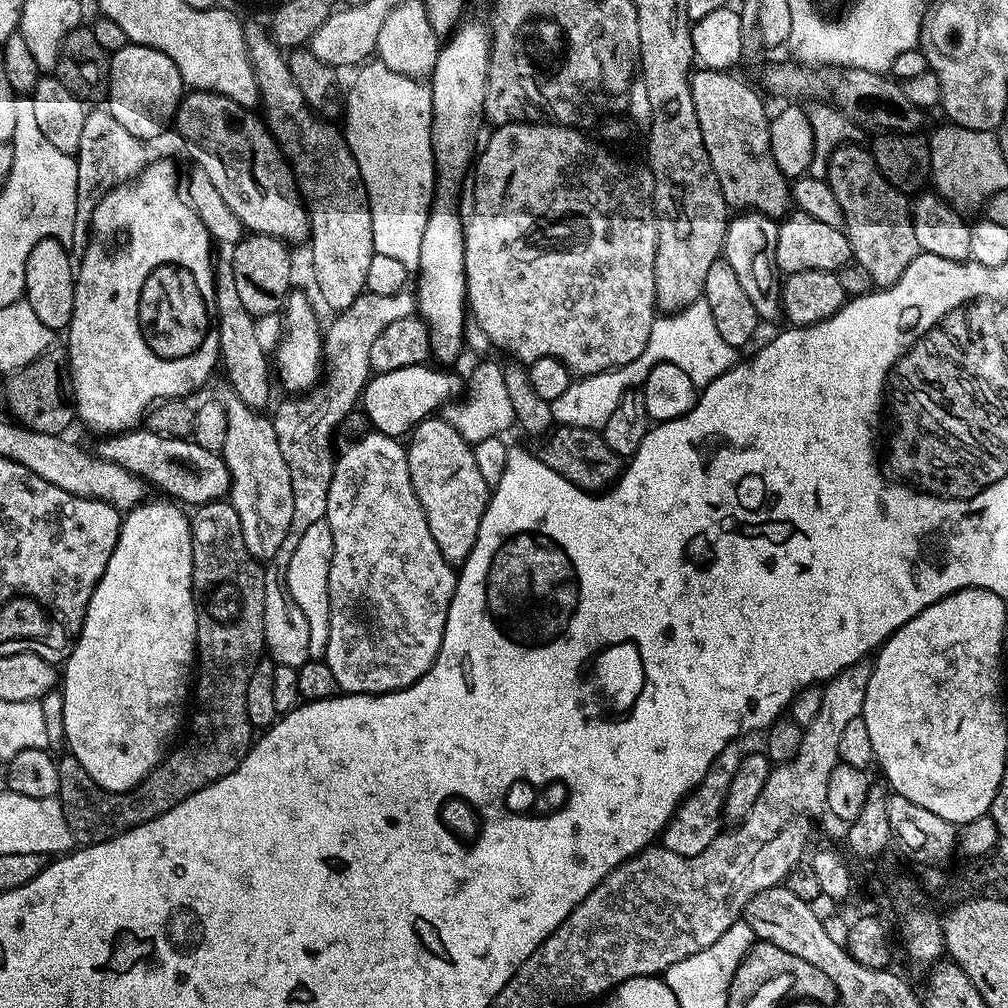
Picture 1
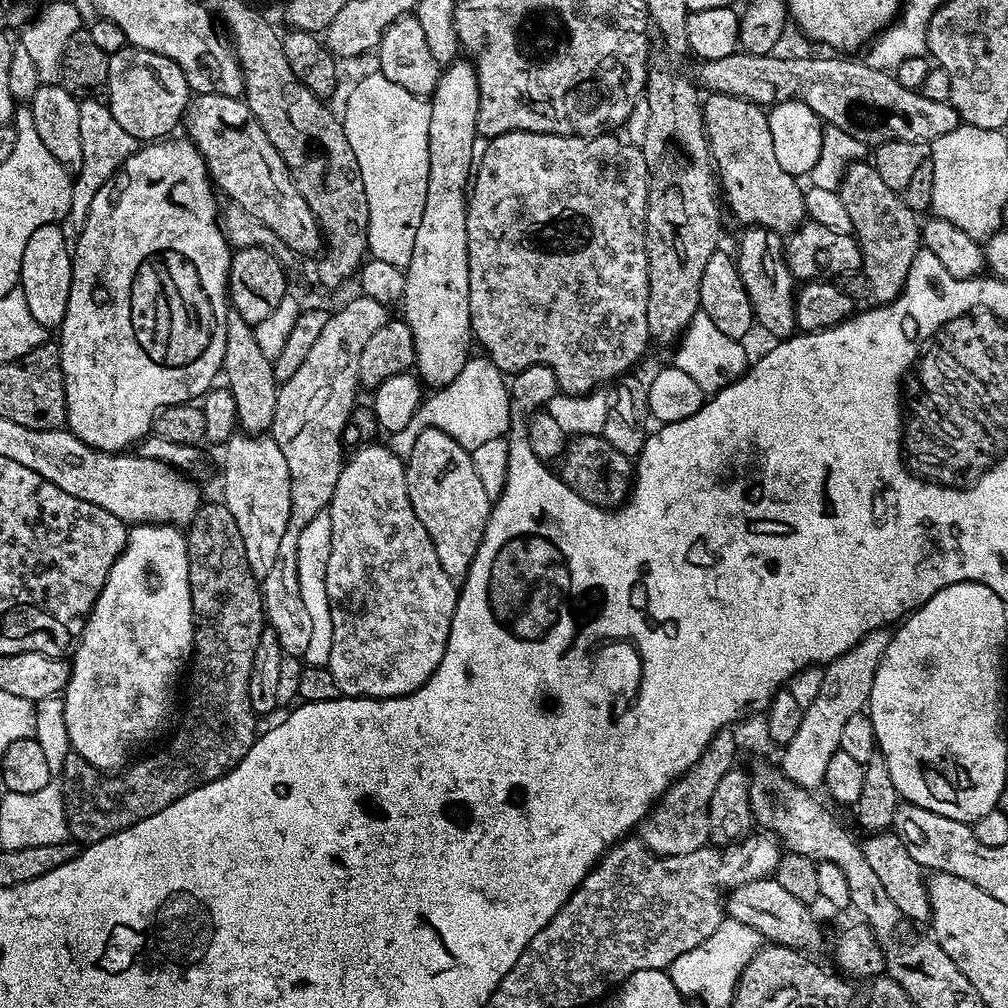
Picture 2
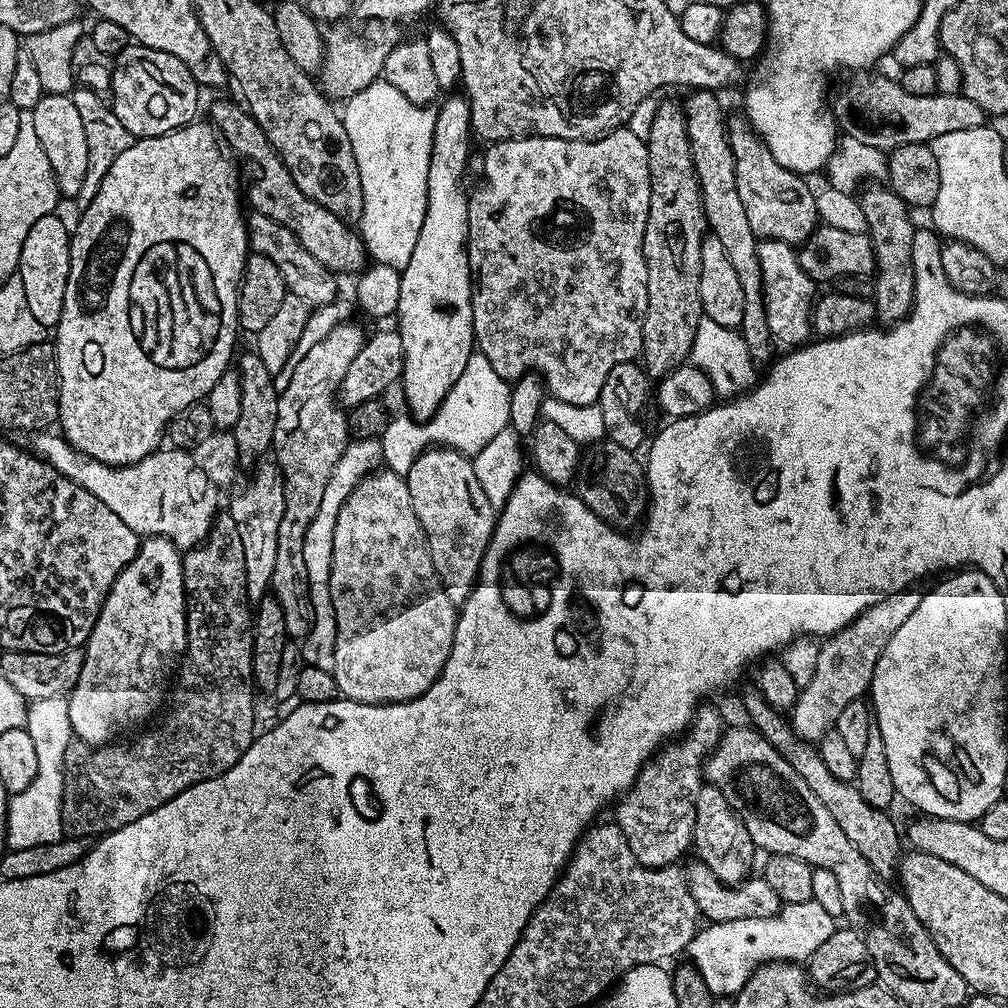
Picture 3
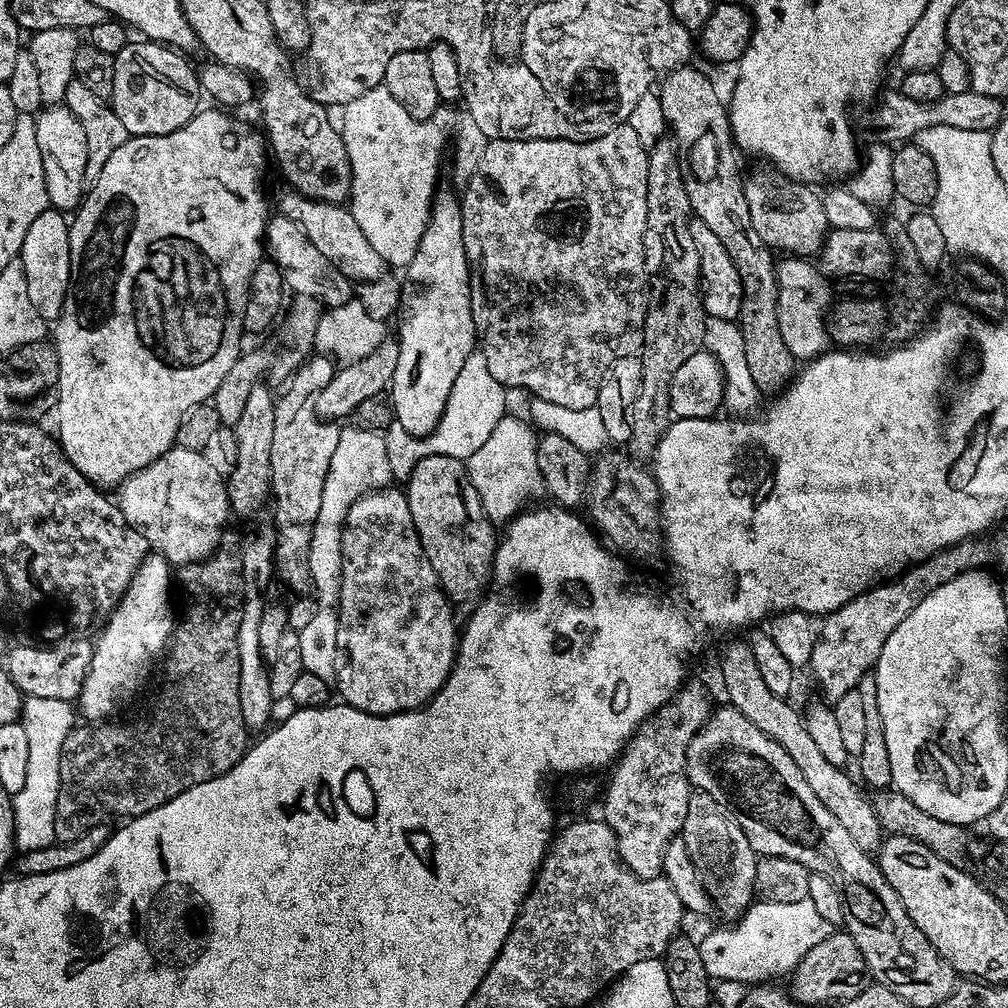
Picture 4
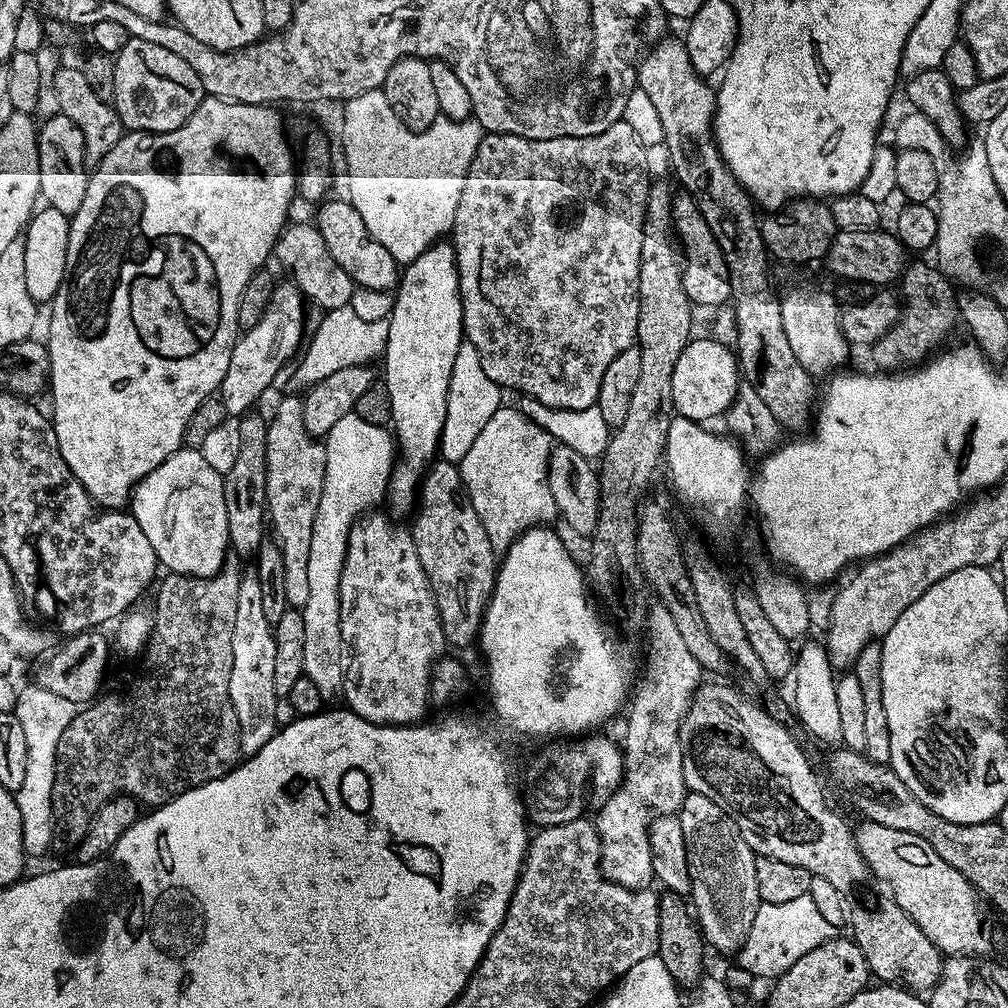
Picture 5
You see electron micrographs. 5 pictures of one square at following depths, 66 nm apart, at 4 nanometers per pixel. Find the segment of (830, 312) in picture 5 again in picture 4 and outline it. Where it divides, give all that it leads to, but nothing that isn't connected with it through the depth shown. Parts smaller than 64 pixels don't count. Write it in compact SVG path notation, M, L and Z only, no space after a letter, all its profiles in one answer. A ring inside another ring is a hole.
M784 258L776 267L776 286L778 292L778 330L786 350L797 361L815 360L817 356L829 351L826 313L834 300L834 288L828 277L820 273L819 267L808 258Z

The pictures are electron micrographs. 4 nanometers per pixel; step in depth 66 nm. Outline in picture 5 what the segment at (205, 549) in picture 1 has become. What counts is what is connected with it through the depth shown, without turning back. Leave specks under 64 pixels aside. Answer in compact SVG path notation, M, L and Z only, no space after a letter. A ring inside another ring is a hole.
M228 558L216 576L168 574L164 581L161 579L155 585L154 627L139 657L140 669L136 677L129 682L125 692L101 695L79 709L58 738L51 794L53 853L71 853L82 842L96 811L108 800L121 794L135 797L136 792L140 792L138 800L141 805L169 804L174 798L186 794L186 790L214 782L236 767L241 759L240 727L238 714L234 714L230 702L230 666L234 666L230 638L242 575L239 563L239 559Z

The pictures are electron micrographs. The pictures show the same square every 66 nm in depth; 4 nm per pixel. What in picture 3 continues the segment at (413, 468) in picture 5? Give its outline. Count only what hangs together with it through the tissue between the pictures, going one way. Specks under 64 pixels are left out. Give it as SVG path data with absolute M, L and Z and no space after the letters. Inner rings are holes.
M463 94L445 95L444 101L439 101L436 108L436 121L434 122L434 138L432 139L432 149L430 150L430 170L428 171L428 193L426 194L426 218L422 218L422 230L418 234L418 242L414 246L414 254L410 254L410 262L401 271L402 291L398 294L398 310L394 317L395 323L398 322L398 331L402 338L402 350L404 351L404 372L400 375L399 387L404 387L404 400L408 403L411 419L417 422L429 420L442 406L446 394L450 394L450 386L458 382L458 377L462 375L462 369L466 362L470 362L474 351L474 314L472 313L472 271L468 265L468 197L469 189L464 189L464 175L468 172L468 159L472 156L472 106L467 96Z

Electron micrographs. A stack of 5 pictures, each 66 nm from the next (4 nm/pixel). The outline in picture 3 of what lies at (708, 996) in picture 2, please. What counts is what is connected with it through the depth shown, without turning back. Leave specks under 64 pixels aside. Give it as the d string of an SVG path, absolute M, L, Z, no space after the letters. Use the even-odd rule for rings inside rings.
M810 899L787 905L779 916L738 918L734 922L709 923L704 927L689 942L687 959L696 967L698 974L702 974L702 982L706 982L713 997L732 998L763 964L807 961L814 950L818 950L818 946L836 932L838 920L826 914L816 900Z

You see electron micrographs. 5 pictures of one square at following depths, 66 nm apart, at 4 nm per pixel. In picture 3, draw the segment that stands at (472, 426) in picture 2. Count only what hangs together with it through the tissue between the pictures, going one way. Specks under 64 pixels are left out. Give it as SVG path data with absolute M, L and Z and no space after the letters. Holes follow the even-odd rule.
M478 350L473 351L470 362L462 369L458 382L450 386L450 394L438 406L438 410L429 420L417 422L411 418L405 419L405 424L390 422L386 430L379 436L382 450L382 464L387 471L407 477L410 466L420 455L433 446L452 448L469 458L476 455L494 438L509 427L510 398L512 390L509 381L503 380L490 366L490 358Z

